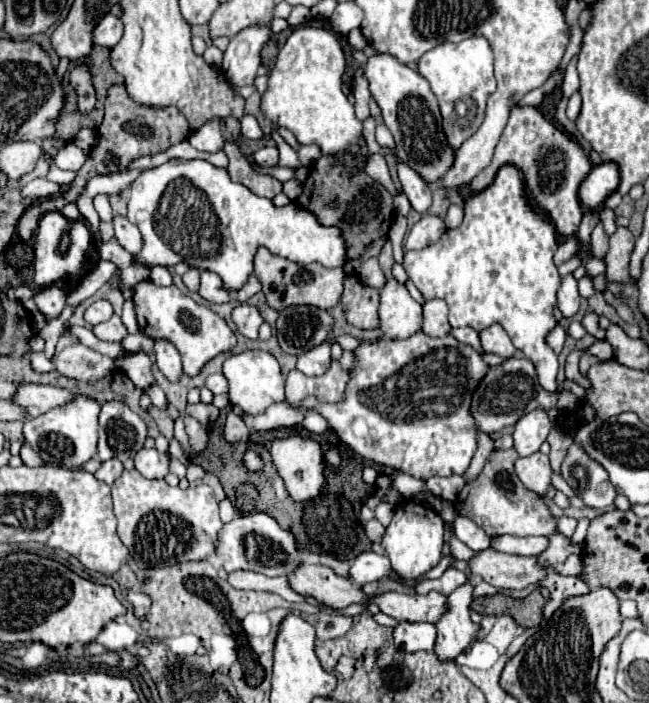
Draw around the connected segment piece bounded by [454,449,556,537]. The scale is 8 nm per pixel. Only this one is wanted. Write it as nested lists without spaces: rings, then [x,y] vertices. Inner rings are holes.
[[[514,449],[494,451],[486,461],[484,471],[474,481],[466,483],[466,487],[458,495],[456,507],[454,507],[456,515],[472,519],[476,525],[486,529],[486,533],[490,537],[502,535],[502,533],[510,533],[516,537],[552,535],[556,531],[556,519],[546,509],[546,505],[542,503],[542,497],[528,491],[516,479],[516,473],[514,473],[514,461],[516,459],[518,459],[518,453]],[[464,493],[466,493],[466,499],[464,499]],[[506,497],[510,501],[506,501]]]

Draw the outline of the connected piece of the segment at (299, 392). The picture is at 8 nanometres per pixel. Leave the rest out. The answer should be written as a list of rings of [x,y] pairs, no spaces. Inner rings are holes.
[[[332,361],[332,367],[322,377],[306,377],[300,371],[286,375],[286,399],[298,407],[306,397],[316,397],[322,403],[338,403],[344,397],[352,371],[342,369],[340,361]]]

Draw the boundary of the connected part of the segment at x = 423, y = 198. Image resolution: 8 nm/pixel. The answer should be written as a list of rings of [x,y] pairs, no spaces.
[[[404,163],[398,165],[398,179],[402,183],[406,197],[412,203],[412,209],[418,213],[426,213],[428,207],[432,205],[432,193],[426,181],[422,181],[422,177],[418,177],[418,173],[414,173],[414,169],[410,169]]]

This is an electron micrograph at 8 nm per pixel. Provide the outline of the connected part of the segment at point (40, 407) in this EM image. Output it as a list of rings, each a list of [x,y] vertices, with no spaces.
[[[22,383],[14,393],[12,401],[26,411],[26,419],[38,417],[56,405],[64,405],[74,397],[68,389],[58,389],[52,385],[36,385],[36,383]]]

